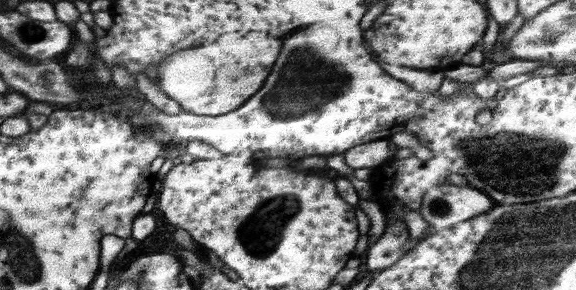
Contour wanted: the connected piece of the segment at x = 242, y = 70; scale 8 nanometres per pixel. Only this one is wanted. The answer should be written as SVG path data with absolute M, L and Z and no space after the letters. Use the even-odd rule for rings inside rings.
M245 36L227 42L227 52L225 44L219 40L211 42L209 46L178 51L171 57L167 56L157 66L157 85L161 92L176 100L184 110L214 117L227 114L239 108L263 86L281 46L283 42L277 38L251 40Z

